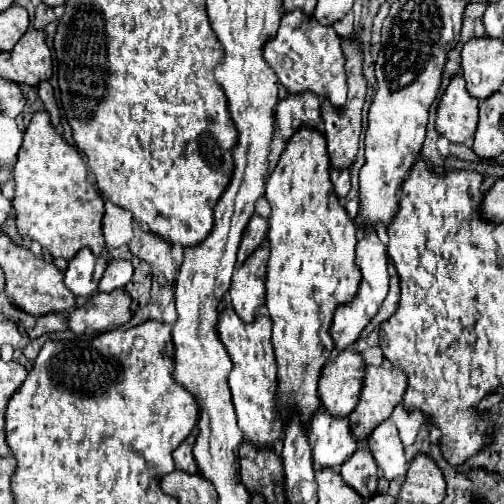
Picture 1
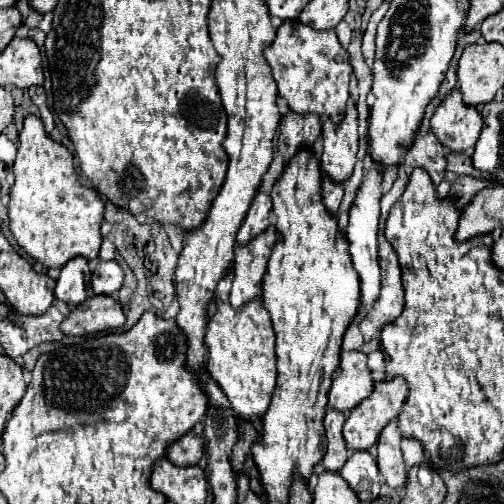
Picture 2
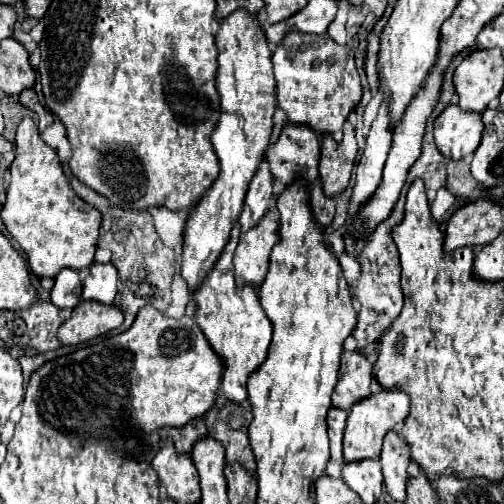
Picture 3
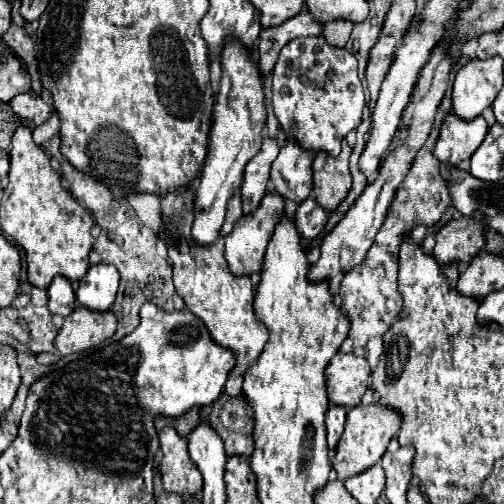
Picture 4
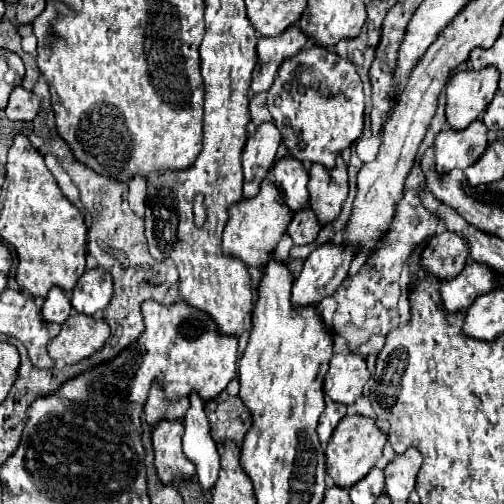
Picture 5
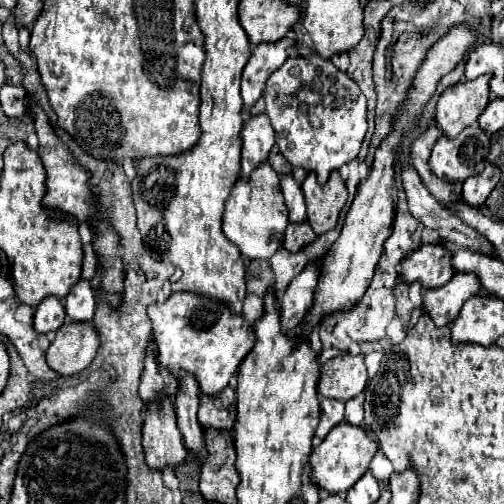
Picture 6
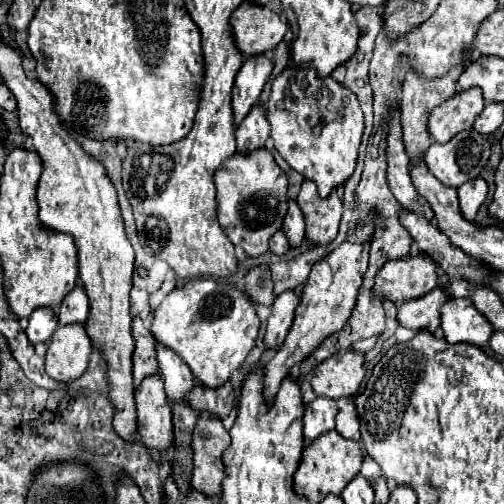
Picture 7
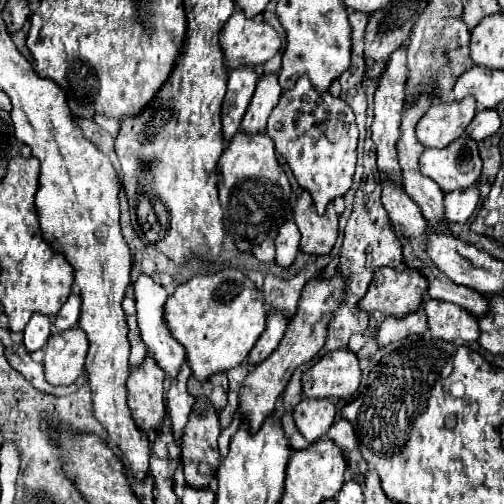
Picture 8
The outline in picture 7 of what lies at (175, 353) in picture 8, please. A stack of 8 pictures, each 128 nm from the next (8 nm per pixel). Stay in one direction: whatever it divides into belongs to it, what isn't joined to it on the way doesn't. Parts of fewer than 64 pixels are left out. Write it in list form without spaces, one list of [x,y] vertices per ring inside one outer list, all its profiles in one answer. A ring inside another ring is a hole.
[[[156,342],[156,360],[160,374],[164,378],[164,388],[168,398],[172,398],[174,402],[184,400],[188,396],[188,390],[194,388],[194,376],[190,368],[184,364],[180,356],[176,356],[176,352],[168,350],[158,342]]]

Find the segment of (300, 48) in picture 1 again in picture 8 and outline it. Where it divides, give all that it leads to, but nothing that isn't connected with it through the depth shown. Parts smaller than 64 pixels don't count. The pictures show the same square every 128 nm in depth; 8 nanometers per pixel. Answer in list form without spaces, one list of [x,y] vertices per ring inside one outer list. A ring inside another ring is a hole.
[[[302,76],[294,90],[284,92],[278,106],[272,110],[266,134],[284,156],[296,182],[310,192],[318,214],[324,214],[334,198],[350,190],[356,168],[358,130],[354,114],[342,98],[332,98],[330,92],[316,92],[310,80]]]

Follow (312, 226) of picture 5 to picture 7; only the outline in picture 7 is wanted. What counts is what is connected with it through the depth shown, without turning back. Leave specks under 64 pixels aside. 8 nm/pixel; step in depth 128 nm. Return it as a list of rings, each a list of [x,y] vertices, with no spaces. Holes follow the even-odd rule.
[[[276,232],[276,234],[272,236],[272,240],[268,242],[268,248],[270,248],[270,252],[276,254],[276,256],[286,254],[290,248],[288,248],[288,238],[284,236],[284,232]]]

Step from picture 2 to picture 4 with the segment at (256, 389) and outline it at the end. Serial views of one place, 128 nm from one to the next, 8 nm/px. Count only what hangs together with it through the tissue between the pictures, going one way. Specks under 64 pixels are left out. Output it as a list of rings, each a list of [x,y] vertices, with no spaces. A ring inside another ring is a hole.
[[[192,188],[178,190],[178,192],[164,192],[160,196],[160,206],[162,206],[162,226],[158,230],[158,238],[166,244],[168,256],[174,266],[176,294],[184,300],[186,308],[206,324],[212,340],[236,354],[238,366],[234,368],[234,374],[246,372],[252,360],[260,356],[268,340],[268,332],[264,332],[264,324],[256,322],[256,314],[252,308],[254,288],[252,288],[250,278],[234,276],[224,260],[222,238],[226,236],[228,230],[232,230],[232,224],[242,216],[240,196],[232,196],[232,200],[228,200],[226,220],[224,220],[224,226],[220,228],[220,236],[216,242],[208,246],[200,246],[198,242],[194,242],[190,234],[192,216],[194,216],[194,190]],[[170,206],[184,206],[184,212],[180,208],[170,208]]]

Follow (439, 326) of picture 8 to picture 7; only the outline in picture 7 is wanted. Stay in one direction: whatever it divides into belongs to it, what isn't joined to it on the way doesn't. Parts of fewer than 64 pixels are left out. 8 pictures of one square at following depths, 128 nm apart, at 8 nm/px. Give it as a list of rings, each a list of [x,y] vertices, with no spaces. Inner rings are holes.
[[[446,300],[440,308],[440,328],[444,332],[444,340],[448,344],[468,342],[474,346],[484,346],[490,340],[492,326],[476,308],[472,308],[470,300]]]

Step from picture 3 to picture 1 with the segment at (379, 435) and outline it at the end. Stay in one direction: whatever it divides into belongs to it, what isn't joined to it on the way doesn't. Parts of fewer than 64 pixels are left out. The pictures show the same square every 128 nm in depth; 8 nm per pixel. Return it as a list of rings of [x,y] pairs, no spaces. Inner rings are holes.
[[[366,366],[366,380],[360,402],[348,416],[354,438],[366,440],[380,422],[390,418],[392,410],[402,402],[404,392],[406,376],[402,370]]]

